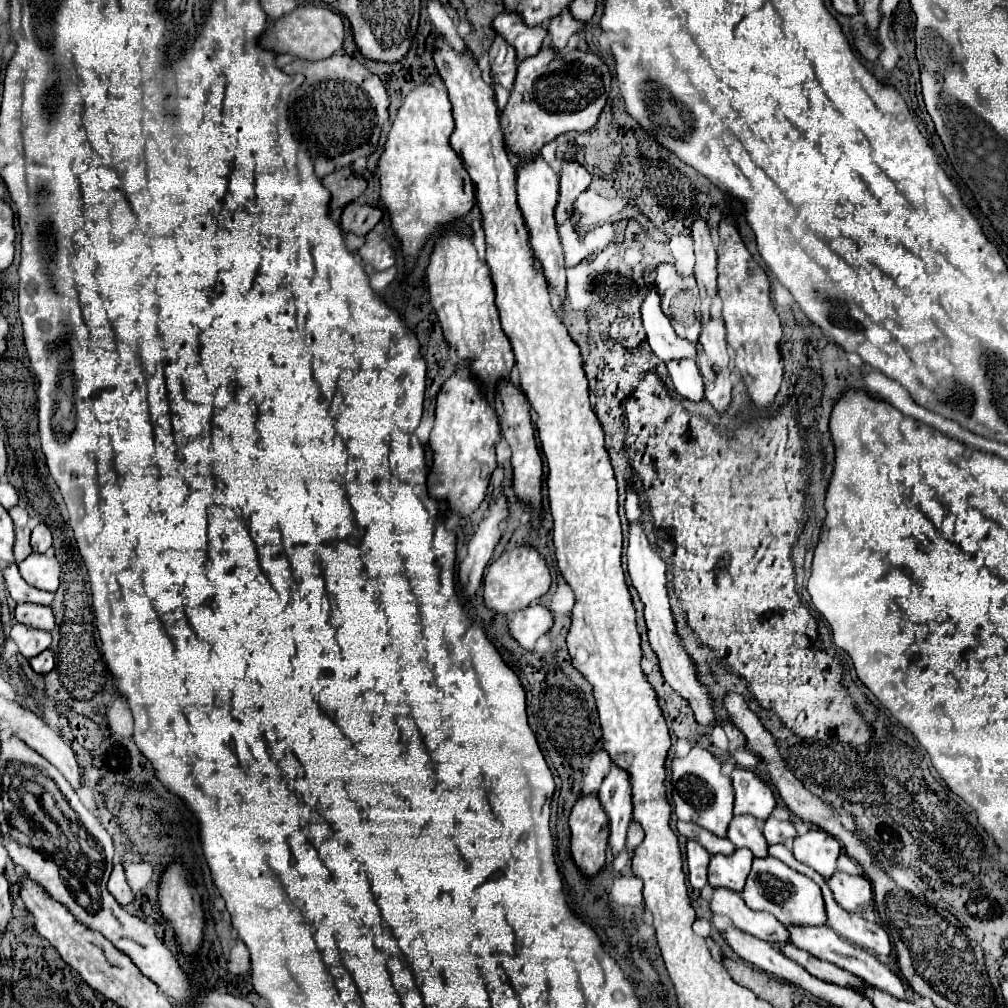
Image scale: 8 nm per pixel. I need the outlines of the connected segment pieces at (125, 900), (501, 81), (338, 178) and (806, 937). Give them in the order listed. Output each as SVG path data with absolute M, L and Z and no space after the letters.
M116 864L114 870L112 870L112 876L108 880L108 890L110 894L116 898L116 902L120 906L128 906L132 900L134 900L134 894L126 882L126 876L124 876L124 868L122 864Z
M508 46L506 60L500 66L492 66L492 72L494 72L494 84L498 84L498 86L502 86L506 90L512 90L514 76L516 76L516 54L514 54L514 48Z
M336 170L322 178L322 184L326 190L330 190L330 210L344 208L346 204L360 198L366 190L366 180L354 176L350 170Z
M786 926L786 928L790 928L790 940L794 946L814 954L816 958L836 962L836 966L852 972L854 976L862 978L864 982L868 982L868 984L872 984L872 986L876 986L876 988L880 988L880 990L884 990L884 992L888 992L900 1000L908 998L906 996L906 984L902 982L902 978L894 970L890 970L886 964L882 964L876 956L868 954L866 950L862 950L862 948L850 944L846 938L840 938L838 934L834 934L834 930L830 930L830 926Z

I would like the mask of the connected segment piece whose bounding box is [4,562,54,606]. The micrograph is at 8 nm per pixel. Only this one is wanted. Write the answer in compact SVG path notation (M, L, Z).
M16 562L8 564L4 570L4 578L6 578L6 586L10 596L14 598L14 602L32 602L32 604L42 604L48 606L54 600L52 592L42 592L34 586L30 586L22 576L20 570L16 566Z

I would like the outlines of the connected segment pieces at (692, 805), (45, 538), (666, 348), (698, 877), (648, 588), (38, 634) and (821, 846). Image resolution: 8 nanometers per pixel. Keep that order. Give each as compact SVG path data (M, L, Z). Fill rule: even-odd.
M694 746L688 756L672 760L672 804L678 820L694 822L712 834L726 838L726 830L732 820L732 802L732 782L720 772L720 762L708 750Z
M38 524L32 530L32 550L34 552L46 552L52 546L52 534L46 528L46 524Z
M654 272L646 274L646 282L650 284L650 292L646 294L644 304L642 304L642 322L646 328L650 348L664 362L684 360L684 358L694 360L696 348L688 340L682 340L676 336L670 320L664 316L664 312L660 308L660 298L654 288L654 276L656 276Z
M688 840L686 844L686 862L690 870L690 884L696 890L702 890L708 884L708 864L710 854L694 840Z
M628 490L626 516L628 516L628 522L634 524L634 526L630 526L630 546L628 546L628 554L626 554L628 556L628 576L632 580L632 586L638 590L638 594L644 602L644 616L646 616L650 644L652 644L654 652L660 658L660 668L662 668L662 674L664 674L666 682L690 702L696 720L704 726L714 724L714 714L712 714L712 704L710 704L708 690L702 688L696 682L692 662L690 662L688 654L684 652L684 648L680 644L680 638L674 634L674 618L672 618L670 604L668 604L668 594L666 594L666 562L658 554L654 554L654 550L650 548L648 538L642 532L642 526L640 526L640 514L642 514L640 500L638 500L634 490Z
M14 624L10 630L10 638L18 644L18 650L24 658L34 658L40 652L44 652L46 648L50 648L52 642L52 634L46 630L36 630L24 624Z
M818 828L794 840L794 858L814 868L826 880L830 880L832 874L836 872L836 860L840 854L842 854L840 842Z

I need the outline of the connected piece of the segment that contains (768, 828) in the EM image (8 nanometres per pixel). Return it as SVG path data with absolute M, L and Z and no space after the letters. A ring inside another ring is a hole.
M770 816L764 824L764 836L766 836L766 842L772 846L772 844L784 844L794 840L798 832L792 822L780 822L774 816Z

